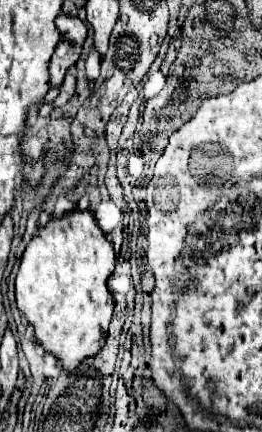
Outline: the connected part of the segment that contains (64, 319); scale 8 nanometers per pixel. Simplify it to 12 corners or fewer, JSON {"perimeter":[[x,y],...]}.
{"perimeter":[[90,211],[28,243],[16,305],[74,373],[106,343],[114,249]]}

